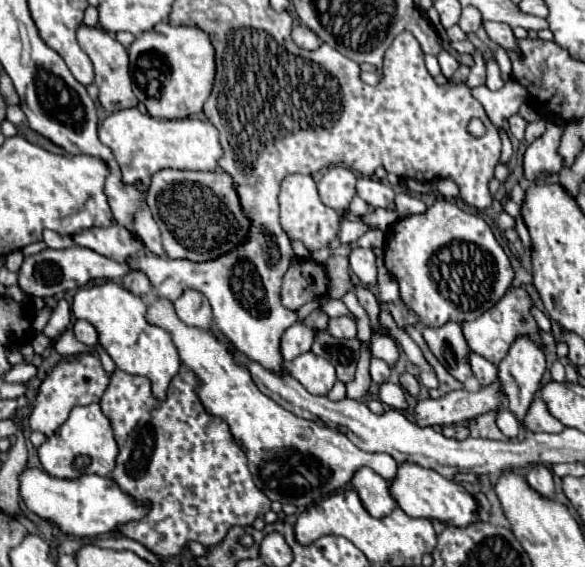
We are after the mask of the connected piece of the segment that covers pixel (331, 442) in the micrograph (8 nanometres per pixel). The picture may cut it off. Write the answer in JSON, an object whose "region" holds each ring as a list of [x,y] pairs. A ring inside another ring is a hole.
{"region":[[[155,297],[147,307],[147,323],[163,327],[171,335],[181,363],[199,379],[195,393],[205,411],[229,423],[235,441],[247,455],[255,485],[271,501],[293,503],[303,509],[347,485],[361,467],[371,467],[381,477],[395,479],[399,463],[389,453],[365,453],[345,433],[297,417],[263,395],[253,383],[249,369],[235,363],[233,345],[223,343],[215,333],[185,325],[177,317],[173,301]]]}

